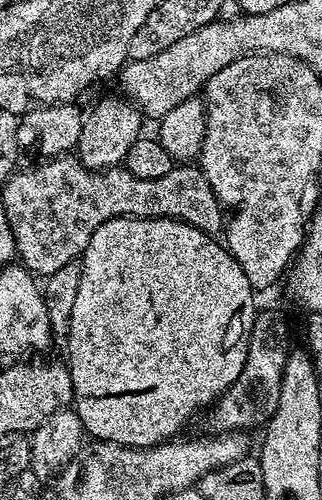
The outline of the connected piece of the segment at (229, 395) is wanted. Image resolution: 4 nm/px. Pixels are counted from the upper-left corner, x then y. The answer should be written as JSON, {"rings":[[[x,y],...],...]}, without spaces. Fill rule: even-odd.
{"rings":[[[261,311],[250,334],[250,346],[242,374],[220,395],[219,400],[211,405],[207,413],[208,424],[213,428],[210,428],[213,433],[244,432],[249,430],[248,428],[259,429],[267,425],[268,419],[272,417],[278,406],[280,379],[284,373],[284,363],[289,351],[287,322],[272,312]]]}

